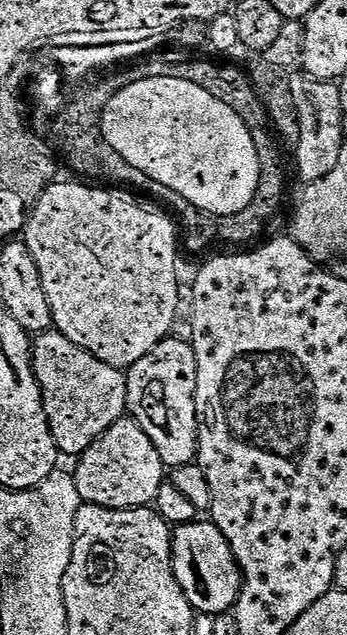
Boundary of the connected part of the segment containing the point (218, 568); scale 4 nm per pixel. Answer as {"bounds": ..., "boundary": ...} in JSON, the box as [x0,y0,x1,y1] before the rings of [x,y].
{"bounds":[172,520,243,616],"boundary":[[[209,520],[189,522],[172,531],[173,574],[197,614],[216,616],[232,611],[241,594],[243,579],[235,556],[219,528]]]}

